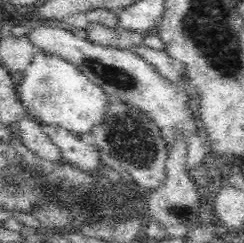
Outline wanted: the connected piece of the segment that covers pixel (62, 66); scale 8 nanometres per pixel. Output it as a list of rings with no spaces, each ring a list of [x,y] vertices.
[[[38,51],[23,73],[24,82],[16,91],[28,118],[37,124],[60,126],[78,134],[79,138],[89,139],[91,129],[104,123],[110,107],[110,96],[69,61],[57,55],[42,55]]]

